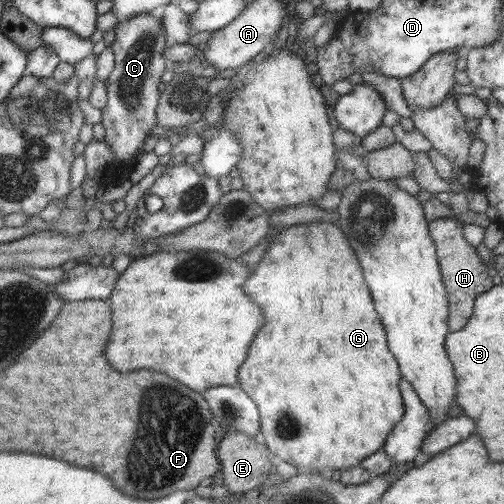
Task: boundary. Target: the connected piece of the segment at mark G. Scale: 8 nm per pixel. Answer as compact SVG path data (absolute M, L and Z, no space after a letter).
M313 221L280 227L266 242L261 258L253 268L249 269L249 276L247 276L245 284L241 286L243 293L249 296L251 302L255 302L261 308L261 314L263 314L265 322L257 330L255 338L249 344L249 350L247 350L249 356L241 364L241 368L239 368L241 372L237 374L237 380L239 380L241 390L247 394L252 402L255 402L255 406L259 410L259 428L265 446L271 452L273 458L277 458L277 456L281 458L281 460L274 461L285 461L293 464L293 466L299 468L298 473L313 472L322 474L322 468L334 470L341 468L341 466L348 467L359 464L363 458L382 448L385 437L389 434L393 425L401 420L404 413L398 387L402 377L398 364L395 364L396 360L391 356L391 351L387 350L385 332L383 332L383 326L379 324L377 314L373 310L373 300L369 296L367 284L363 282L361 268L357 264L357 258L353 256L353 250L349 248L349 244L347 244L347 240L343 236L342 230L335 221Z

